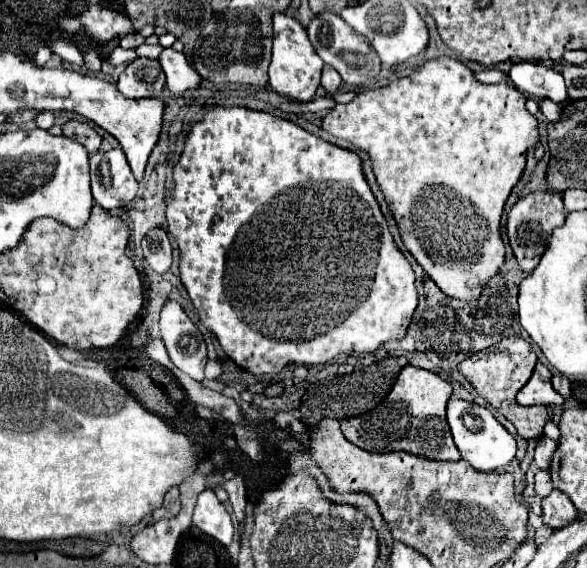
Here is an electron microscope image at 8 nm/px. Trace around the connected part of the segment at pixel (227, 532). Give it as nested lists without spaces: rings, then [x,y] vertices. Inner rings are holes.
[[[204,490],[198,494],[192,522],[196,528],[200,528],[204,534],[216,538],[224,546],[228,546],[232,542],[234,526],[232,526],[230,514],[226,512],[224,504],[216,498],[214,490]]]

